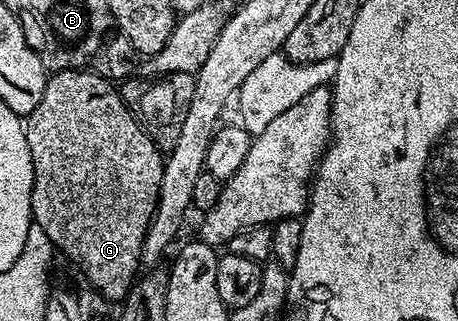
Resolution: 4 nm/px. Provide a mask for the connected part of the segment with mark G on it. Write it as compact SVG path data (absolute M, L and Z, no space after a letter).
M58 70L50 73L45 80L43 100L39 100L39 104L35 104L35 108L24 119L24 123L27 148L31 148L31 160L33 161L31 208L35 225L43 228L43 232L47 232L47 236L60 253L62 250L67 257L77 261L77 266L85 273L86 280L103 297L124 299L125 295L129 293L129 289L135 284L135 279L138 277L137 269L142 269L143 266L141 261L143 240L147 236L149 221L153 219L153 213L159 200L159 184L163 180L163 168L165 167L163 151L154 144L149 133L141 127L136 116L129 111L129 107L121 98L120 89L110 79L101 74L95 74L92 70Z

